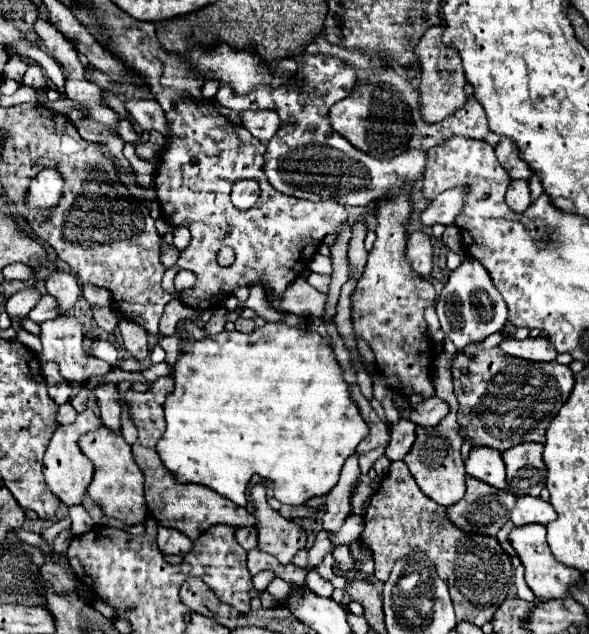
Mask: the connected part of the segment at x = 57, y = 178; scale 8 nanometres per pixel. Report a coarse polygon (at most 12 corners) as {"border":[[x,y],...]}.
{"border":[[42,169],[24,195],[28,209],[50,213],[62,197],[58,169]]}

